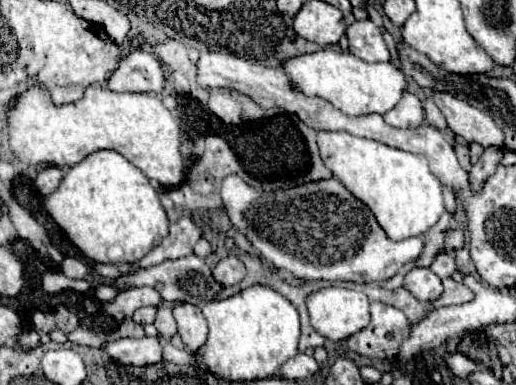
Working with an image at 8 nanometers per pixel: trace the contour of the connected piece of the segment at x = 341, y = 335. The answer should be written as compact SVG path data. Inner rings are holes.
M323 287L319 291L313 291L307 295L307 309L313 329L317 329L319 335L339 341L347 339L353 333L361 331L369 323L369 299L361 291L345 289L345 287Z

